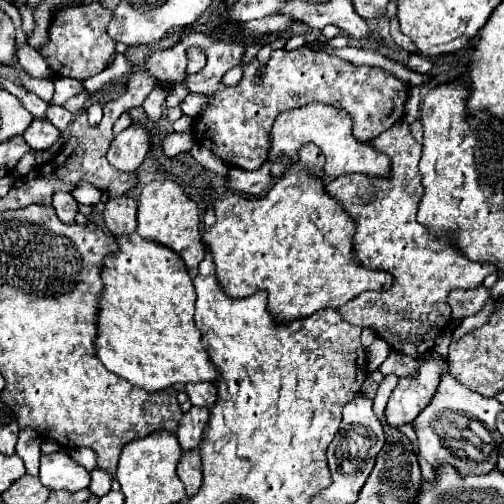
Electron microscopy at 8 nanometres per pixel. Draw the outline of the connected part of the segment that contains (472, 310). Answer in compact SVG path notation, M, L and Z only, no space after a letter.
M477 287L477 289L455 289L449 293L449 305L453 309L453 319L465 319L469 315L475 315L481 311L489 297L487 287Z

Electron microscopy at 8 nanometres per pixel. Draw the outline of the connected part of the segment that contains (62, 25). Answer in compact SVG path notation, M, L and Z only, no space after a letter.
M69 3L59 7L47 27L47 43L37 49L51 73L79 81L101 73L115 55L115 41L107 35L107 25L111 19L113 11L103 9L99 3Z

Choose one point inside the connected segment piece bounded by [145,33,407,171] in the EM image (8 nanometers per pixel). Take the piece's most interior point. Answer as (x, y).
(235, 126)

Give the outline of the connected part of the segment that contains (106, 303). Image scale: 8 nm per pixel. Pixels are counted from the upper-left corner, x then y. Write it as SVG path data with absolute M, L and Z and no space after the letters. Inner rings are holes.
M137 233L125 235L117 239L117 243L119 251L105 259L105 291L101 295L99 337L95 341L97 357L109 371L123 375L129 383L145 391L161 391L175 383L215 383L221 375L207 357L207 351L201 343L201 331L191 319L195 309L195 287L183 259L165 245L141 239Z

